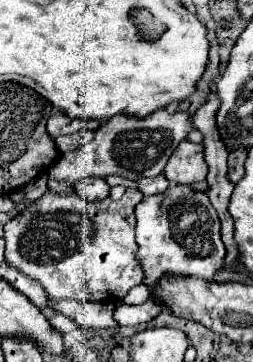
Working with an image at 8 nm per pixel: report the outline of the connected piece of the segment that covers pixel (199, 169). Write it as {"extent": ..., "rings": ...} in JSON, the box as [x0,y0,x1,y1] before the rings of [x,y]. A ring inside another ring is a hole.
{"extent":[166,141,208,183],"rings":[[[184,141],[170,157],[166,169],[166,179],[172,183],[198,183],[208,175],[208,165],[204,161],[204,147],[200,143]]]}

